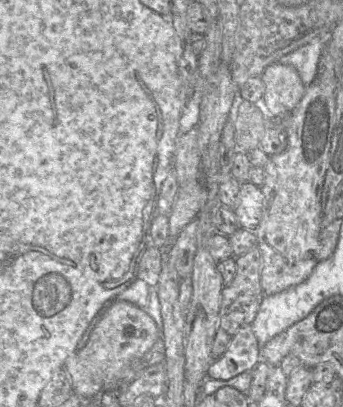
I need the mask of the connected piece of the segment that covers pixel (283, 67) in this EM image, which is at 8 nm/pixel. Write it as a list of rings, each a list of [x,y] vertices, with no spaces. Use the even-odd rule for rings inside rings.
[[[275,62],[261,74],[264,84],[263,100],[274,117],[285,117],[301,101],[306,86],[297,70],[290,65]]]

